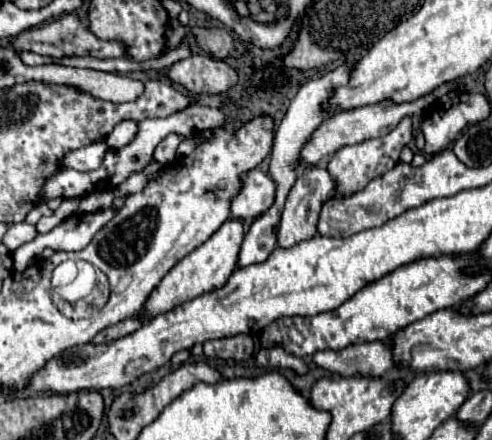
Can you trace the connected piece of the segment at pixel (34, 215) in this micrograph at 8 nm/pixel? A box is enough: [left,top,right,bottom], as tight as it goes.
[27,203,53,225]

